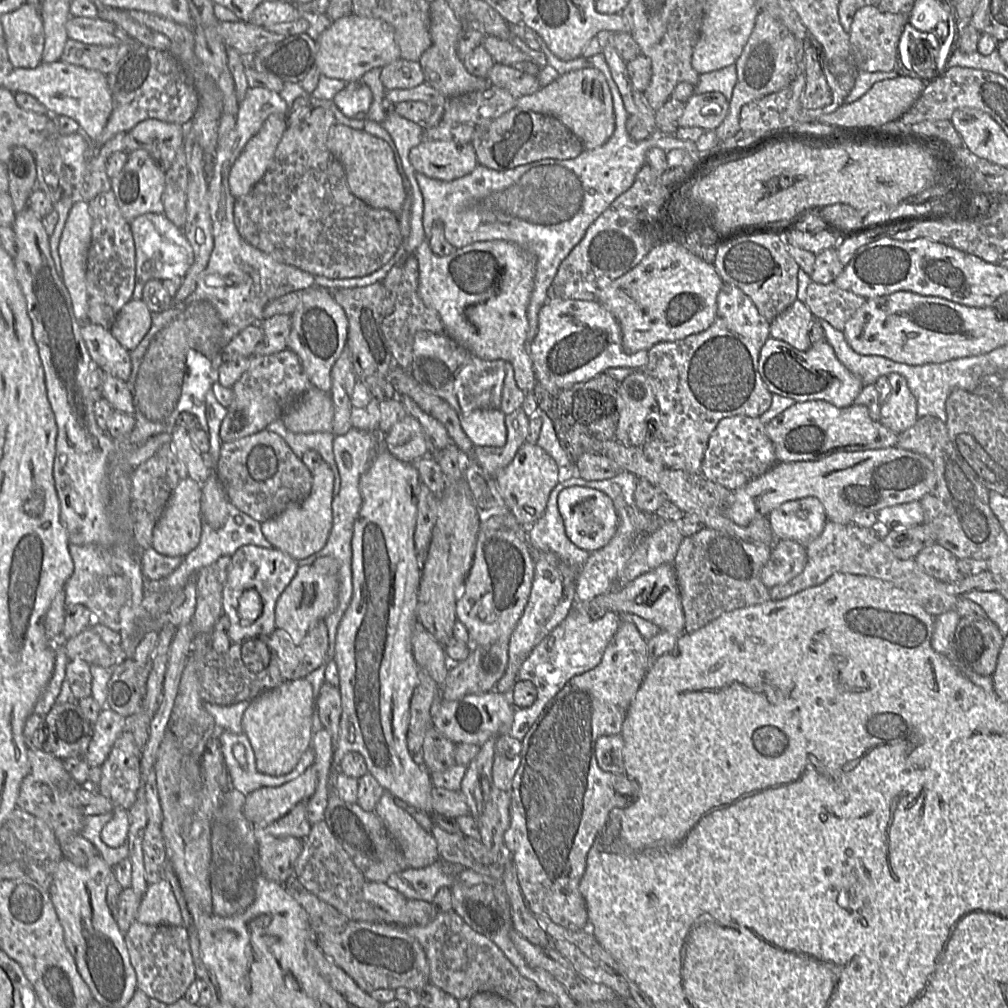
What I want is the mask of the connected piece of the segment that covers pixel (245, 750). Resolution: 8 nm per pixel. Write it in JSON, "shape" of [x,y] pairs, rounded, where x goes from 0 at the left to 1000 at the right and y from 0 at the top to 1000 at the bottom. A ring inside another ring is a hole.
{"shape":[[[216,724],[214,732],[225,762],[228,782],[243,790],[256,782],[279,780],[295,772],[310,760],[313,754],[312,744],[307,741],[289,766],[279,770],[269,770],[255,765],[252,745],[242,727],[233,728]]]}

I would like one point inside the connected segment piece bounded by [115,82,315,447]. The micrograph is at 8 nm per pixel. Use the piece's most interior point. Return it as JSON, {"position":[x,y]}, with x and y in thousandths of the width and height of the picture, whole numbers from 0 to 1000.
{"position":[176,359]}

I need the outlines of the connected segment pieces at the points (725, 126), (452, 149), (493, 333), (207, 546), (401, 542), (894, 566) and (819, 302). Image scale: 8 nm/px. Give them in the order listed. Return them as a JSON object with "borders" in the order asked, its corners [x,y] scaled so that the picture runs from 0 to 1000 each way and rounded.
{"borders":[[[[755,10],[743,40],[729,63],[731,82],[725,94],[723,111],[708,129],[714,140],[725,137],[734,130],[734,111],[738,104],[775,90],[788,79],[791,72],[791,52],[792,42],[789,36],[766,15]]],[[[421,138],[406,151],[413,172],[447,181],[467,172],[474,164],[467,142]]],[[[500,238],[471,240],[439,255],[430,252],[425,239],[422,239],[414,245],[411,254],[415,259],[416,294],[421,303],[435,313],[441,330],[478,357],[505,360],[514,385],[520,390],[528,390],[532,374],[522,336],[523,306],[530,286],[530,255],[516,244]]],[[[228,501],[228,509],[219,524],[210,525],[205,519],[200,517],[197,540],[183,553],[179,562],[172,568],[158,575],[145,576],[143,574],[144,588],[176,587],[186,576],[193,575],[193,570],[199,563],[210,563],[220,552],[229,553],[240,542],[254,542],[264,545],[271,544],[259,527],[259,519],[237,507],[231,501]]],[[[355,377],[348,393],[349,425],[374,431],[375,447],[367,464],[357,474],[359,501],[351,519],[349,543],[348,597],[334,625],[331,656],[336,667],[335,684],[338,688],[339,708],[336,731],[330,745],[330,760],[336,759],[342,748],[356,746],[362,753],[365,766],[383,786],[411,802],[430,809],[428,766],[422,759],[411,755],[405,743],[404,730],[407,715],[407,698],[417,678],[416,662],[409,646],[410,621],[413,616],[415,585],[418,573],[411,527],[415,506],[416,468],[410,458],[394,455],[383,444],[376,426],[378,410],[376,398]]],[[[821,516],[815,529],[804,537],[800,544],[801,559],[798,565],[785,576],[763,584],[765,595],[782,593],[801,583],[817,578],[828,568],[857,570],[885,578],[899,587],[921,609],[930,612],[947,605],[952,612],[978,613],[977,606],[968,598],[939,586],[938,578],[922,571],[910,561],[907,555],[895,556],[885,550],[867,524],[858,524],[849,520],[832,520]]],[[[805,280],[800,288],[799,302],[809,316],[816,316],[828,326],[836,328],[839,319],[860,297],[831,286],[826,280]]]]}

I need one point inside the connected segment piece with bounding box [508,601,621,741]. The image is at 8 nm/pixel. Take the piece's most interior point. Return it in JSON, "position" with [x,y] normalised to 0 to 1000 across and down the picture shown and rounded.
{"position":[570,641]}

